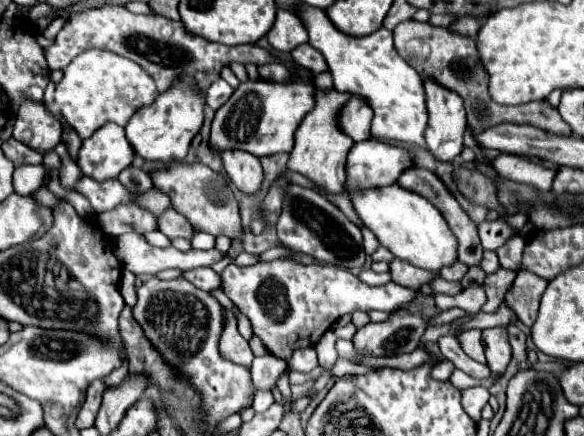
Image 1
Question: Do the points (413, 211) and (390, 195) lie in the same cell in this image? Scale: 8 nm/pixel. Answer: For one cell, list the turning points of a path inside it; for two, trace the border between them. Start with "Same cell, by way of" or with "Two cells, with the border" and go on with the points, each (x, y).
Same cell, by way of (399, 210)

